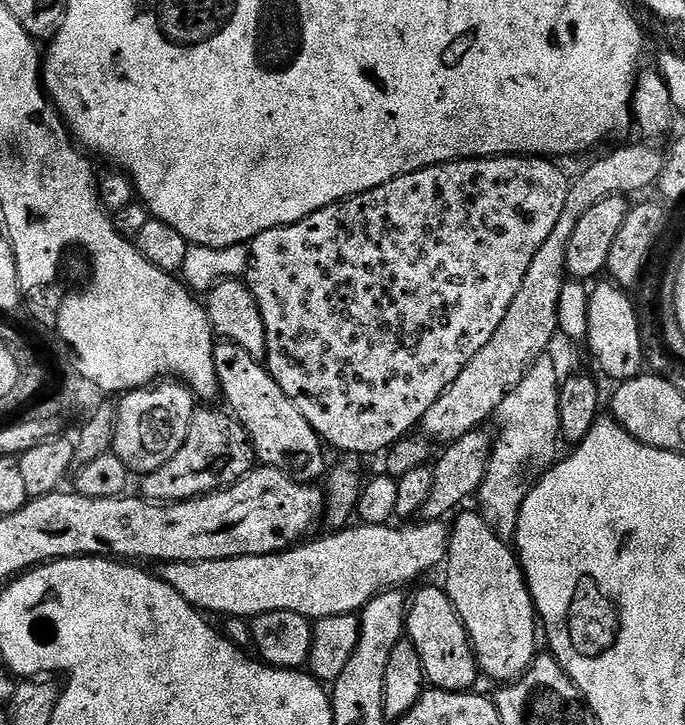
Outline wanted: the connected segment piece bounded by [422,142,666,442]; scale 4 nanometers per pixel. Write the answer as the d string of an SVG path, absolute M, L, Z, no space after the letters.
M639 143L628 144L594 161L577 180L569 183L562 218L558 218L550 238L546 238L538 254L534 254L534 262L530 262L530 270L526 270L526 278L522 278L522 290L514 294L514 302L510 302L510 310L506 310L502 326L498 326L498 330L494 330L494 338L490 338L490 342L486 342L486 346L482 346L482 350L466 362L462 374L454 378L438 402L426 410L422 421L423 435L433 441L451 442L468 432L477 431L483 420L491 421L495 417L500 403L516 389L518 382L522 382L534 361L549 351L548 343L552 335L557 335L560 326L558 298L566 283L566 246L570 246L570 234L574 234L578 218L582 218L590 206L602 202L607 196L640 192L648 187L651 189L662 174L665 153L651 148L651 143Z

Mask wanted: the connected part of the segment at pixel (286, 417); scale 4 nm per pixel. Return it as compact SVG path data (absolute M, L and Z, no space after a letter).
M229 340L217 343L214 350L214 370L218 374L220 391L223 399L228 399L227 407L236 421L239 422L252 440L252 448L256 452L257 461L270 468L287 467L293 477L305 482L316 482L325 475L325 445L320 436L302 418L298 406L282 394L282 386L274 382L274 378L261 361L250 358L242 346Z

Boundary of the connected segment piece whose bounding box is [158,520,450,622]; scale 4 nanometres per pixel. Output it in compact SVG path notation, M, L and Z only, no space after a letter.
M424 520L420 524L408 522L405 528L392 528L388 524L357 523L355 526L333 531L333 536L320 536L317 540L297 543L283 552L271 552L265 556L239 556L225 560L202 562L168 562L158 575L170 587L178 590L182 598L201 613L217 612L223 618L251 618L268 614L270 610L290 610L307 616L315 622L327 616L359 613L378 593L404 586L431 568L439 569L448 558L450 528L444 520Z

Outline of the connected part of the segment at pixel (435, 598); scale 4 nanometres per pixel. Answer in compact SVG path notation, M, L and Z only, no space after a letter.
M443 587L420 588L410 596L410 607L406 612L406 636L422 658L425 681L431 687L447 692L467 692L478 677L476 652L468 637L466 626L454 610Z

